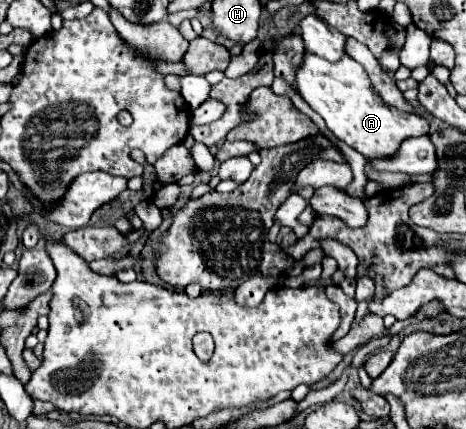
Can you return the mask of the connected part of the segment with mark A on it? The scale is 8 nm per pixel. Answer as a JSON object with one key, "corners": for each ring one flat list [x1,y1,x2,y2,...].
{"corners":[[305,51,295,71,295,83,303,101,323,117,327,129,339,141,347,143,367,159,391,157,393,153,397,153,397,147,403,139,427,135,429,131,429,123,423,117,387,105,371,89,365,69,349,55,343,55,339,61,331,63]]}

